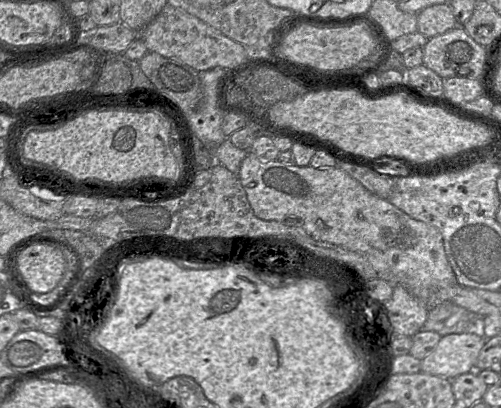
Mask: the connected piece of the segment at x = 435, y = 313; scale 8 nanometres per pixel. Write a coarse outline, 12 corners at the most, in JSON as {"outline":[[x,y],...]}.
{"outline":[[454,303],[429,308],[421,331],[485,337],[483,318]]}

